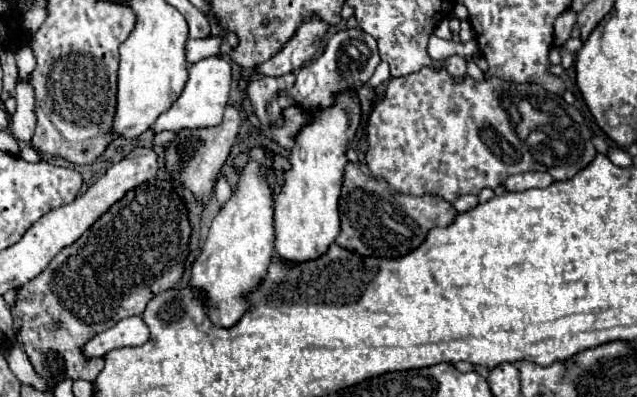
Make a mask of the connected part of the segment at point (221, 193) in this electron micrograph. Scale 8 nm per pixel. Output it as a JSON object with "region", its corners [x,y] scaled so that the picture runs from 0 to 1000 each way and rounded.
{"region":[[[344,446],[341,466],[338,466],[338,496],[341,496],[341,506],[344,506],[344,516],[347,516],[347,521],[363,501],[363,476],[359,476],[359,466],[356,466],[353,446]]]}

